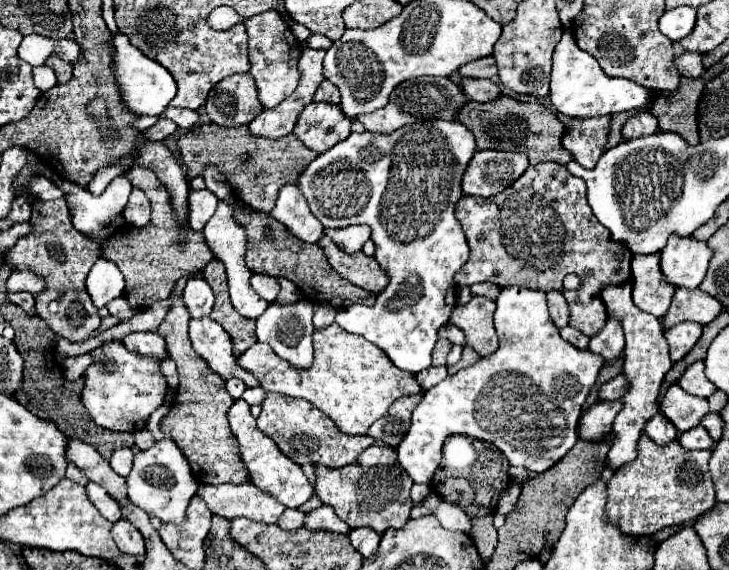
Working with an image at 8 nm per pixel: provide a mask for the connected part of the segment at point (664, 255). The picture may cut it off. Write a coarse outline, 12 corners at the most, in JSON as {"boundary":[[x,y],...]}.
{"boundary":[[670,237],[660,253],[666,283],[696,289],[712,249]]}

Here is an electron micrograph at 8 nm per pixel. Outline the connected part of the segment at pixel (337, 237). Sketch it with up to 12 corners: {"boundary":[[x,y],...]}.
{"boundary":[[368,225],[326,229],[346,253],[360,251],[370,239]]}

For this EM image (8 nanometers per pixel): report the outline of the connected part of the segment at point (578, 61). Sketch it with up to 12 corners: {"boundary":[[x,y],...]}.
{"boundary":[[570,31],[556,45],[550,101],[568,117],[644,107],[650,91],[610,79]]}

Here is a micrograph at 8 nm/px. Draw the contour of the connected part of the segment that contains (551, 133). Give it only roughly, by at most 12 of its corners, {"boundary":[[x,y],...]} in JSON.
{"boundary":[[468,101],[456,119],[478,149],[566,165],[564,125],[540,103]]}

